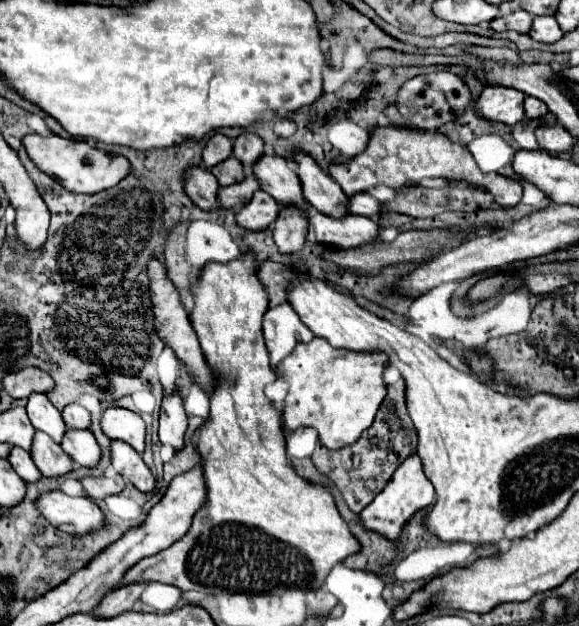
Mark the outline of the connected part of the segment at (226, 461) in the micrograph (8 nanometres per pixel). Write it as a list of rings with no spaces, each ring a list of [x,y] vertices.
[[[251,250],[227,264],[209,262],[203,266],[199,280],[191,290],[195,306],[189,312],[189,320],[209,366],[219,376],[217,390],[211,394],[209,420],[199,428],[197,438],[197,450],[201,454],[207,482],[207,504],[195,514],[191,530],[179,542],[133,564],[113,588],[135,582],[161,582],[171,584],[181,592],[203,594],[251,594],[277,588],[299,588],[313,592],[323,584],[335,564],[359,550],[359,542],[355,542],[341,514],[335,510],[331,492],[295,476],[295,470],[287,466],[281,416],[263,392],[267,384],[275,382],[277,374],[269,364],[269,354],[261,332],[263,314],[269,308],[269,296],[257,276],[257,268],[259,262]]]

